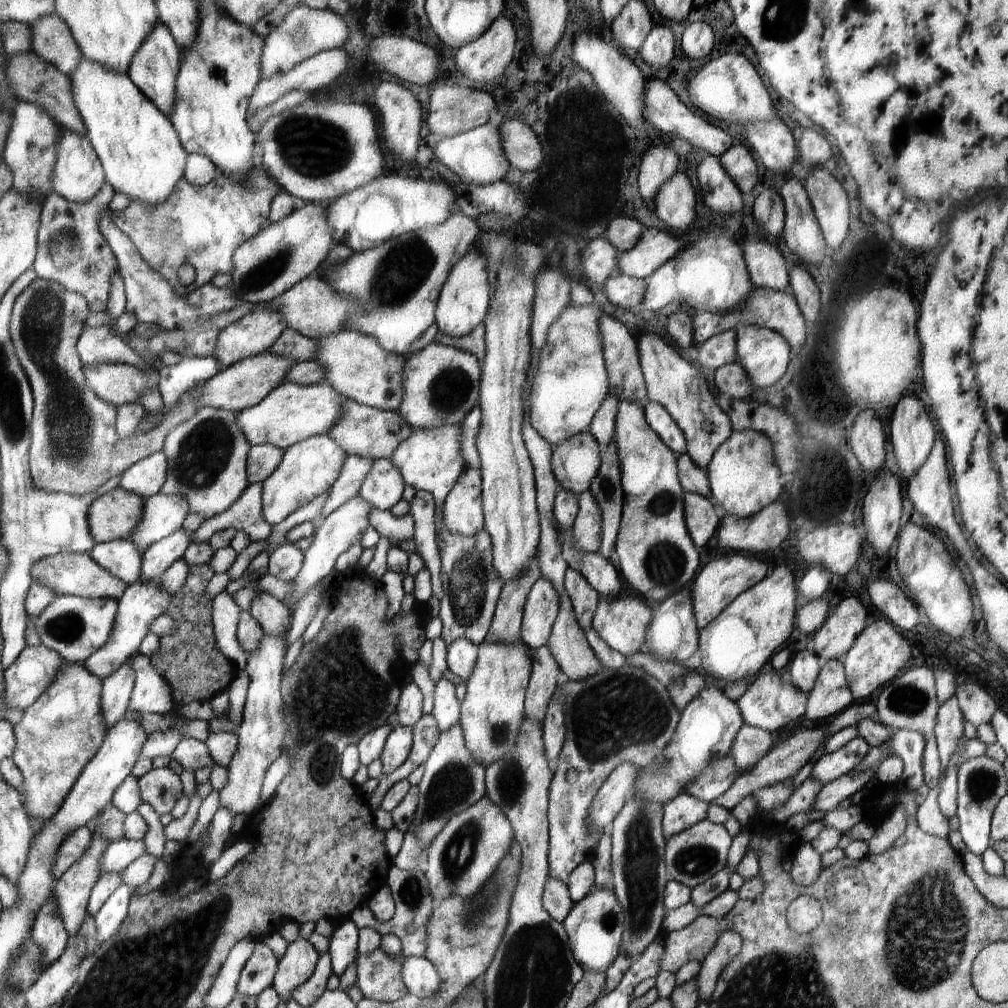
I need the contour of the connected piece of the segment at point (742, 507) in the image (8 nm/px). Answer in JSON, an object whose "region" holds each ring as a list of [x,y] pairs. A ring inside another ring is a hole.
{"region":[[[752,429],[734,431],[714,454],[706,474],[718,509],[723,514],[738,518],[756,516],[762,509],[772,505],[782,492],[773,443],[766,435]]]}

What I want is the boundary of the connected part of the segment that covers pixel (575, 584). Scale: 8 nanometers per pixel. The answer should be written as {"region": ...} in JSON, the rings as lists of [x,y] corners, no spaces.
{"region":[[[568,568],[564,586],[572,600],[573,610],[576,612],[580,625],[583,628],[590,629],[599,604],[597,590],[590,586],[581,572],[573,568]]]}

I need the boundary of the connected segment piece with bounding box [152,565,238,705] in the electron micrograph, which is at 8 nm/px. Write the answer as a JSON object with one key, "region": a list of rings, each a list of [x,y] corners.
{"region":[[[191,566],[186,585],[172,596],[172,604],[166,610],[166,615],[176,620],[178,632],[162,636],[162,646],[152,656],[156,670],[171,683],[178,705],[186,705],[193,700],[201,703],[213,701],[218,694],[231,688],[236,680],[236,664],[218,648],[216,640],[215,600],[208,596],[208,582],[211,582],[215,575],[212,566]]]}

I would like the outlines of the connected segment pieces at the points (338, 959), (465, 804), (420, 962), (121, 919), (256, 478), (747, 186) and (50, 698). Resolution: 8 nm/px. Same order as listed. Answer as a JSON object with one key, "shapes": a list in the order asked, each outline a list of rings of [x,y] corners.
{"shapes":[[[[345,922],[337,926],[330,938],[328,956],[330,956],[333,974],[340,977],[346,968],[354,962],[358,953],[359,929],[354,922]]],[[[459,722],[439,734],[438,742],[432,747],[424,768],[424,774],[418,783],[419,799],[416,812],[412,824],[408,826],[408,832],[417,834],[427,848],[454,816],[486,796],[487,786],[485,766],[473,757],[466,746],[465,731],[461,729]]],[[[402,956],[401,976],[409,994],[426,999],[441,989],[442,979],[426,957]]],[[[127,883],[122,884],[122,887],[114,892],[113,897],[106,902],[102,911],[95,917],[100,926],[99,944],[107,942],[114,934],[120,932],[122,924],[125,924],[128,918],[133,895],[134,890]]],[[[270,444],[254,445],[249,451],[248,478],[249,484],[256,482],[264,483],[266,478],[278,468],[282,462],[284,450]]],[[[735,142],[719,156],[719,160],[742,193],[752,190],[752,186],[756,184],[756,162],[742,144]]],[[[67,661],[62,670],[57,672],[54,685],[29,710],[22,712],[22,722],[15,727],[18,746],[12,759],[22,770],[23,784],[20,790],[26,796],[25,807],[30,820],[38,818],[46,823],[54,818],[65,806],[66,798],[73,793],[86,766],[94,761],[102,746],[105,746],[110,728],[105,711],[102,710],[102,694],[105,694],[105,683],[100,676],[92,674],[84,663]]]]}

